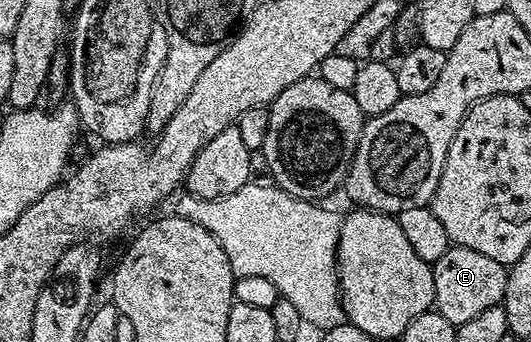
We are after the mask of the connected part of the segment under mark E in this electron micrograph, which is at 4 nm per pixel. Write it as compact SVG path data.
M452 245L441 259L434 261L433 268L433 309L445 315L449 323L460 325L481 315L481 311L486 311L488 307L502 305L508 266L497 263L497 259L489 259L489 255L481 255L481 251L473 251L469 247Z

